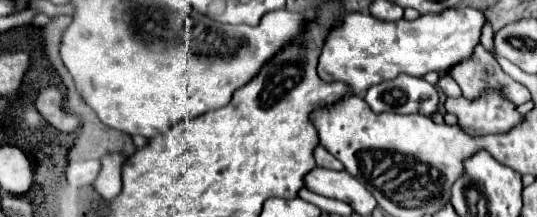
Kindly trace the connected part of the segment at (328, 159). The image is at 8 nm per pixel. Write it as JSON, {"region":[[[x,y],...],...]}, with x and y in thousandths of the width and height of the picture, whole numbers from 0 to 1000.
{"region":[[[588,673],[585,728],[588,728],[588,765],[596,765],[596,774],[618,774],[618,783],[637,783],[641,774],[603,673]]]}

